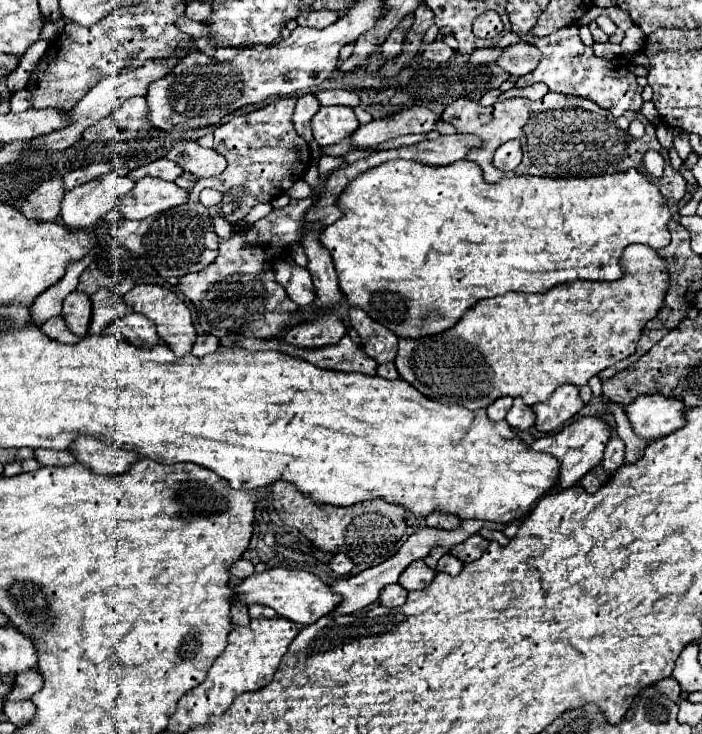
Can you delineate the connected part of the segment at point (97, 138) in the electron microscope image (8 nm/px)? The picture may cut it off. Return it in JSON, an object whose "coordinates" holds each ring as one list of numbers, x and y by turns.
{"coordinates":[[108,116,108,118,96,122,92,128,84,130,84,132,82,132,82,138,88,140,88,142,104,142,104,140,116,138,118,134,120,134,120,132,118,132,114,120]]}

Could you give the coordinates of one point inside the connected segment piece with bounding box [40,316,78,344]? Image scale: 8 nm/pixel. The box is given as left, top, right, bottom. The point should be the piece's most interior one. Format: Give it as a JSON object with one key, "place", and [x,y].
{"place":[55,328]}

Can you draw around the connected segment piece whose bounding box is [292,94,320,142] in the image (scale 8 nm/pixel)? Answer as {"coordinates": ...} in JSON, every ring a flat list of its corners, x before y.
{"coordinates":[[304,94,296,102,296,110,294,110,294,116,292,116,292,124,294,124,296,132,306,142,312,142,312,138,310,138,310,120,318,112,318,108,320,108,320,104,318,104,316,96,312,96,312,94]]}

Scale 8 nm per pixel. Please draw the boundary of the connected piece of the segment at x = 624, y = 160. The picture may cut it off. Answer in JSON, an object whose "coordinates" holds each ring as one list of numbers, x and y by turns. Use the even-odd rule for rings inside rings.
{"coordinates":[[548,92,542,100,532,102,528,98,508,98,498,100,494,106,482,106,480,102,458,98,452,102,444,114,444,122,450,122,458,128,458,134,476,134,484,140,484,148,476,152,468,152,468,160,476,162,482,168,484,180,494,184,500,178,510,174,502,174,494,168,492,156,498,146,502,146,510,138,518,138,524,150,522,164,514,170,514,174,530,174,530,176,548,176,548,178,570,178,570,176,600,176,600,174,614,174,624,172,628,168,644,170,642,156,646,150,658,150,666,164,664,174,658,178,656,186,668,198,670,206,676,206,686,194,686,180,680,172,670,166,668,150,662,148,656,140,654,126,644,120,646,136,636,140,628,134,630,116,614,118,608,110,600,108,596,102,580,98,580,96,564,96,558,92]]}

